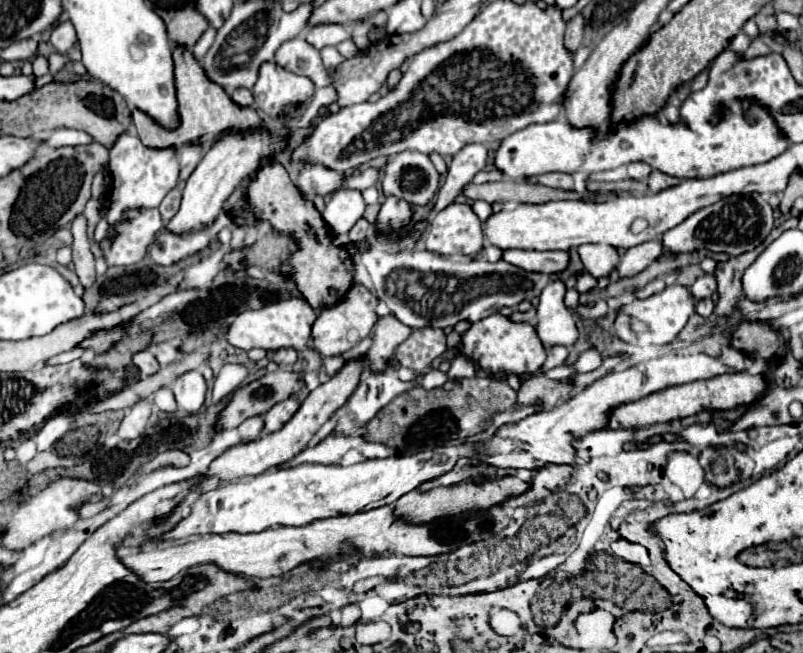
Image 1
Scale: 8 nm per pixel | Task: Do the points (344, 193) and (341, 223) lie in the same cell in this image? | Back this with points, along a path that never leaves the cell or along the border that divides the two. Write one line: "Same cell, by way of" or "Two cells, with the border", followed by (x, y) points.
Same cell, by way of (335, 208)

